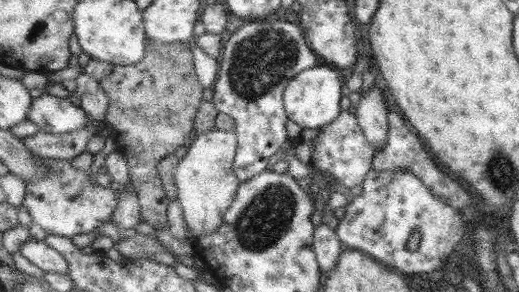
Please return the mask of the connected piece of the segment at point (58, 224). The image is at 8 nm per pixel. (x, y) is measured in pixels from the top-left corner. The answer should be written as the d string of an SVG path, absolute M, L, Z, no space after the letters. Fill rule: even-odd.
M43 157L48 168L54 170L50 179L27 183L26 201L23 207L30 211L32 221L43 227L49 234L72 238L82 233L92 233L104 223L114 223L112 216L120 206L116 190L94 183L88 172L74 169L72 161L58 161Z

